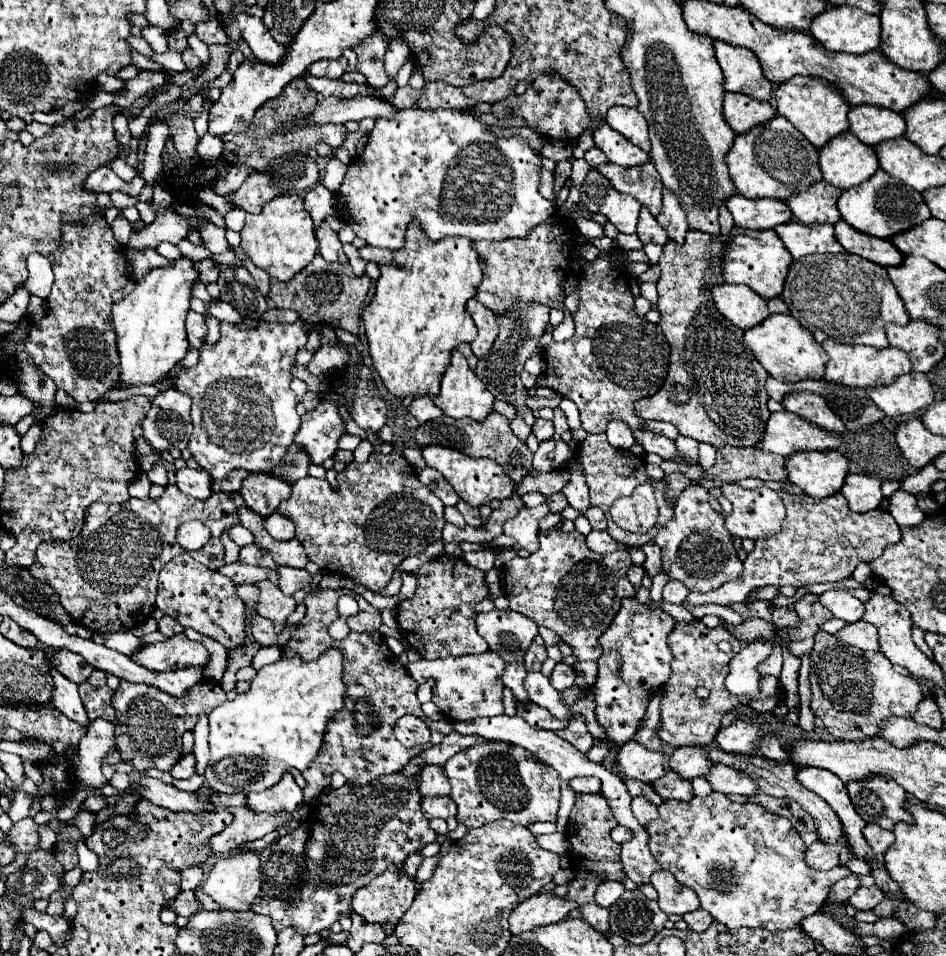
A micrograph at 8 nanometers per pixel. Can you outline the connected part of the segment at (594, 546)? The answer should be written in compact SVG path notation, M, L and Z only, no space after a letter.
M591 531L587 535L587 547L595 553L613 553L613 551L625 549L625 545L615 541L607 531Z

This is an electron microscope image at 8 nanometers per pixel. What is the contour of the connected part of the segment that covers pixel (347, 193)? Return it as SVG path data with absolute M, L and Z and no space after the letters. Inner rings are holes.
M405 109L405 111L397 111L397 115L393 117L393 119L375 119L375 127L373 127L373 131L369 133L369 139L367 139L367 143L365 143L365 149L363 149L363 153L361 155L357 155L351 163L349 163L349 167L347 167L347 173L345 173L345 179L343 179L343 183L341 183L341 187L339 187L339 191L335 193L335 199L337 199L337 213L339 213L339 217L353 229L353 233L357 235L357 237L361 237L361 239L365 239L367 241L367 245L373 245L373 247L385 247L385 249L391 249L391 251L397 251L401 245L403 245L403 241L405 241L405 231L407 231L407 225L413 221L413 219L419 219L421 223L421 229L427 233L427 237L429 239L433 239L433 241L441 241L441 239L445 239L445 237L467 237L469 241L473 241L473 243L477 243L477 241L481 241L481 239L487 239L487 241L501 241L501 239L513 239L513 237L523 237L523 235L529 235L529 231L533 229L533 227L537 227L539 223L543 223L545 219L549 219L549 217L553 217L555 213L557 213L557 209L555 209L555 205L551 203L551 201L547 201L547 199L543 199L541 195L539 195L539 171L541 171L541 159L539 159L539 153L535 151L535 149L531 149L529 147L529 143L523 139L523 137L519 137L519 135L513 135L513 137L497 137L497 135L493 135L491 133L491 129L489 129L489 125L485 125L481 119L477 119L477 117L473 117L469 111L461 111L461 109ZM459 165L459 175L457 175L457 167ZM455 179L457 179L457 183L459 183L459 203L455 201L455 197L453 197L453 193L449 191L449 201L447 199L443 199L441 201L441 197L439 197L439 193L435 193L433 189L437 189L437 187L449 187L451 183L455 183ZM437 213L439 213L439 217L447 217L447 219L443 219L445 223L435 223L435 221L439 221L439 217L437 217ZM429 217L437 217L437 219L429 219Z

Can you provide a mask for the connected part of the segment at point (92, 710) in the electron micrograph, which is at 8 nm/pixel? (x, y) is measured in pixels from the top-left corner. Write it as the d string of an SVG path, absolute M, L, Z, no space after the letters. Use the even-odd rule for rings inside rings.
M89 681L77 685L79 689L79 695L81 695L81 701L83 701L83 707L89 715L89 721L95 721L95 719L107 719L111 723L117 723L117 717L115 717L115 709L111 705L111 699L113 699L113 691L103 685L103 687L97 687L93 689Z

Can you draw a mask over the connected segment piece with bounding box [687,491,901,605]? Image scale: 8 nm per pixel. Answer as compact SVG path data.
M783 491L779 495L787 507L781 535L757 541L753 553L749 553L743 561L745 569L737 579L727 581L709 593L691 593L687 597L691 605L743 603L751 589L763 585L805 587L811 583L839 581L849 577L859 563L871 563L883 553L883 547L901 539L901 531L887 511L873 509L867 513L853 513L849 511L841 493L823 499L809 495L789 495Z

